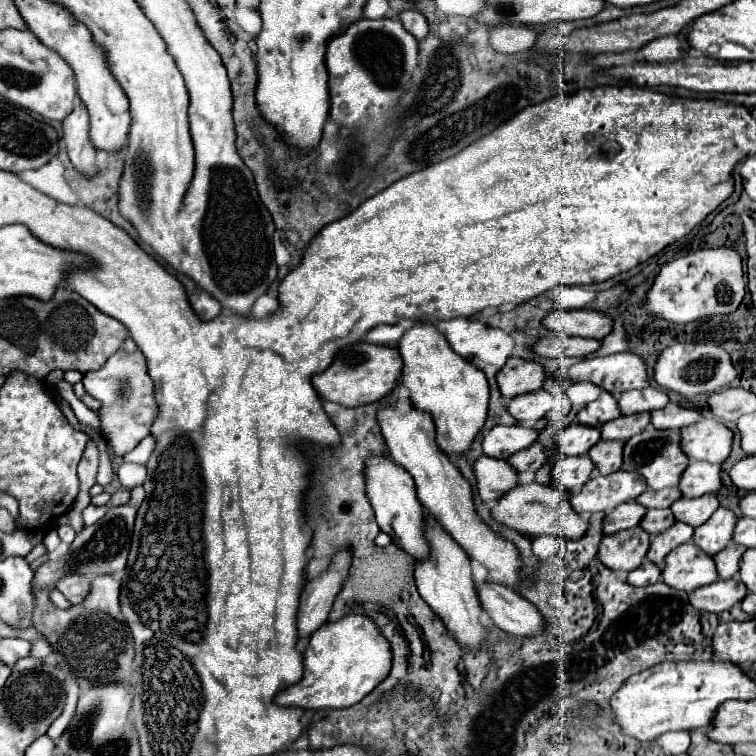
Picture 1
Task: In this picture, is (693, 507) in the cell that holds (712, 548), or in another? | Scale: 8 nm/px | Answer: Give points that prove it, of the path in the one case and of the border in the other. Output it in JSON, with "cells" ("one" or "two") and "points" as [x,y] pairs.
{"cells":"two","points":[[694,529],[698,528],[699,526],[702,526],[705,522],[707,522],[707,520],[709,520],[709,518],[711,518],[711,516],[720,507]]}

